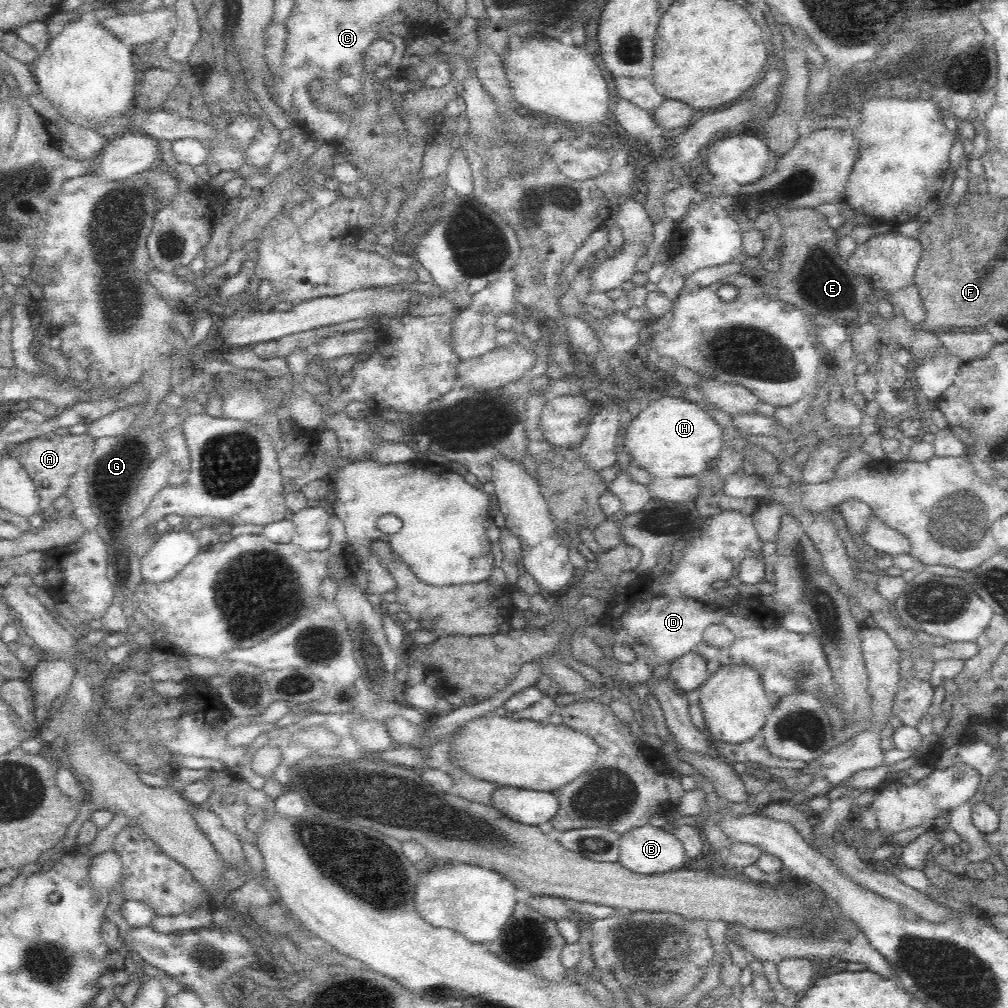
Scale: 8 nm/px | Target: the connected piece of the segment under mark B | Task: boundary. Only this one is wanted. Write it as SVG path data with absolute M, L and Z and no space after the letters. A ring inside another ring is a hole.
M645 824L640 828L633 828L621 835L617 861L624 868L644 875L670 872L689 864L683 842L680 842L672 831L662 830L661 827L654 828L650 824Z

